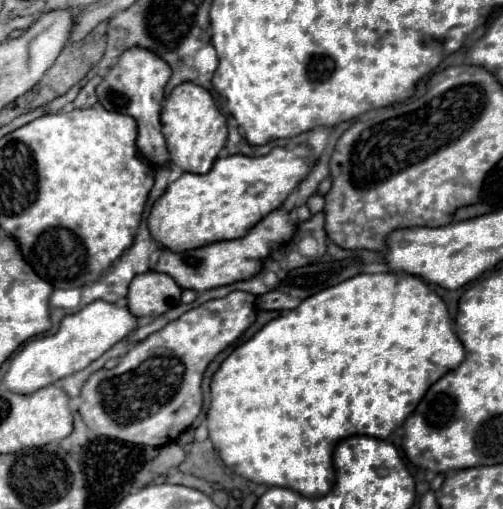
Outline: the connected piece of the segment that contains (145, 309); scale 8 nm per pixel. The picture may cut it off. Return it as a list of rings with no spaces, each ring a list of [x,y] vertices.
[[[149,270],[131,280],[127,308],[135,318],[157,318],[175,308],[181,300],[181,288],[171,276]]]

